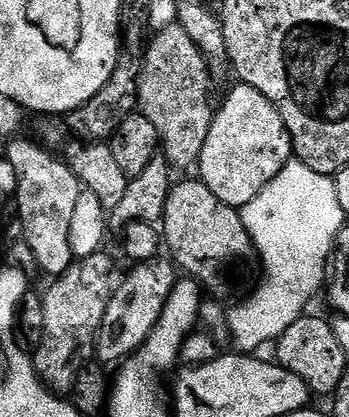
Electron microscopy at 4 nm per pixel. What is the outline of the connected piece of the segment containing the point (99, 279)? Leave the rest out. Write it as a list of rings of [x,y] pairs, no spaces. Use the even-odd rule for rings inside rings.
[[[98,253],[86,259],[77,259],[73,266],[68,267],[63,274],[56,276],[53,283],[41,295],[43,305],[43,341],[37,350],[32,352],[33,368],[46,387],[57,393],[69,393],[73,390],[73,382],[77,380],[78,368],[73,367],[77,359],[77,346],[92,348],[97,341],[97,330],[103,321],[103,313],[107,309],[109,299],[113,296],[113,259],[106,253]]]

